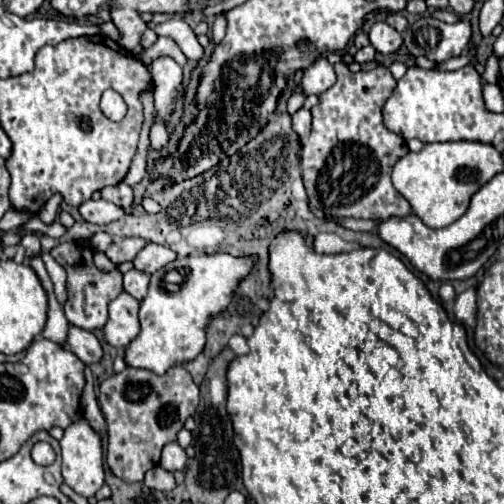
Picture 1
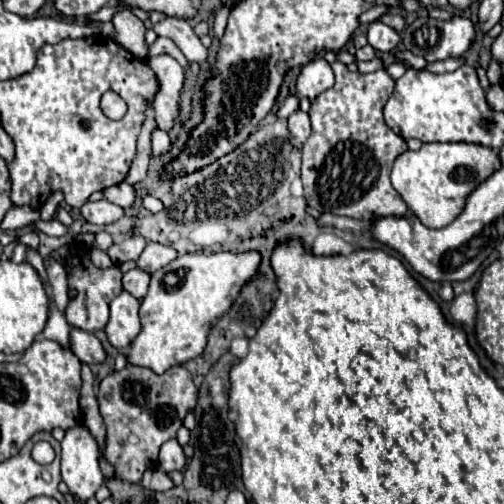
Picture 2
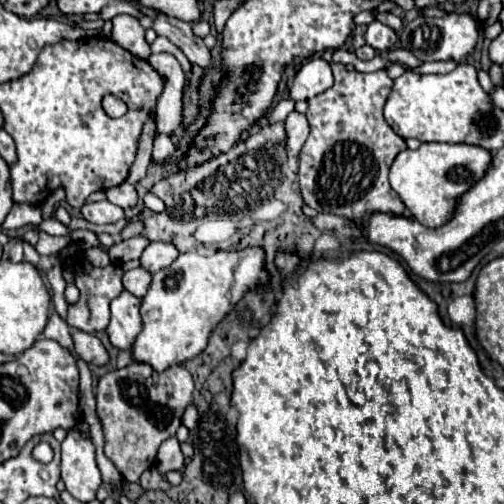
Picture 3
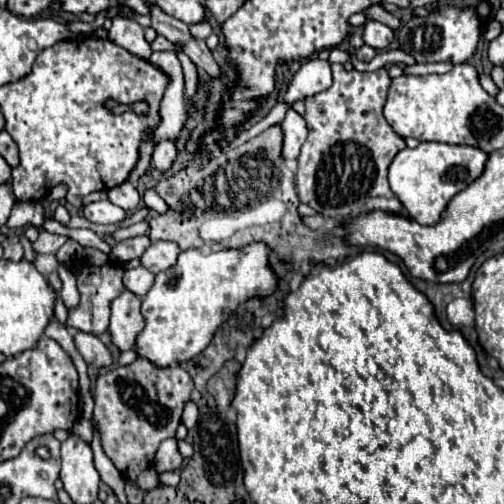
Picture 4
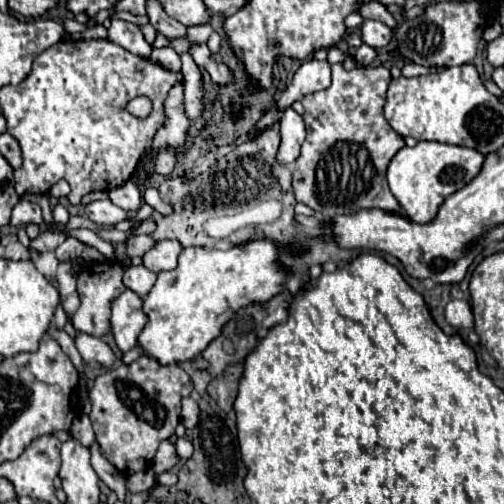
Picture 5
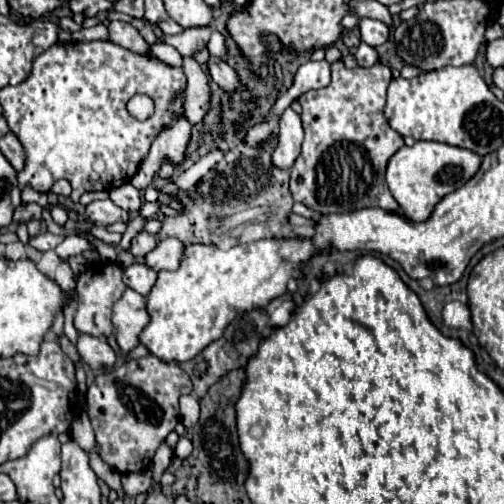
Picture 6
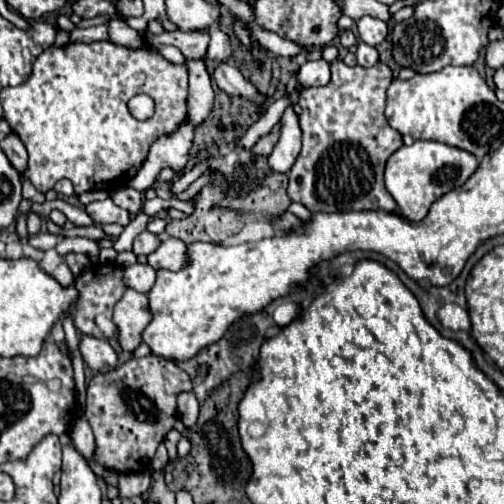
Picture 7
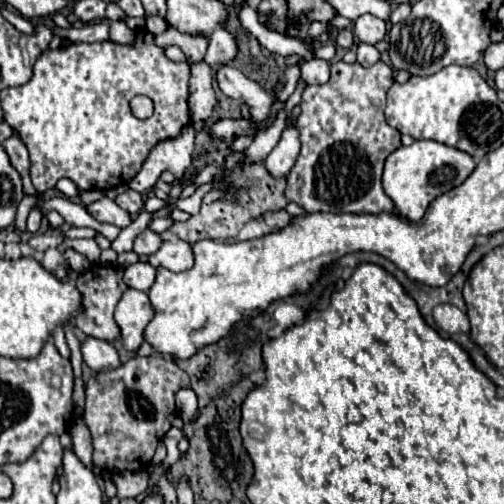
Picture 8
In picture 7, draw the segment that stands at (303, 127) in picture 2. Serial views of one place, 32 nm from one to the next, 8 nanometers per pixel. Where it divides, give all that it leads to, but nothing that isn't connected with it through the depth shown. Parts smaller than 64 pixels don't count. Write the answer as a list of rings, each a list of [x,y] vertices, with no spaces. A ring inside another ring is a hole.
[[[293,93],[290,97],[290,104],[282,116],[282,132],[280,140],[274,146],[274,150],[268,156],[268,166],[274,172],[288,172],[292,164],[296,162],[300,154],[300,142],[302,142],[302,132],[298,126],[298,116],[294,114],[293,105],[299,101],[300,94]]]

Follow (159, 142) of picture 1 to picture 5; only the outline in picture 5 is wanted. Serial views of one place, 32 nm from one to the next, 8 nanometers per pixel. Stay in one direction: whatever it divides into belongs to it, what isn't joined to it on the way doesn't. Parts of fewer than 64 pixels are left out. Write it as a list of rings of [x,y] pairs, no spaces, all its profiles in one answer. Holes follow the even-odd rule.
[[[162,150],[162,152],[158,154],[158,158],[156,158],[156,172],[158,172],[160,176],[168,176],[168,174],[172,174],[174,164],[176,164],[174,154],[168,152],[168,150]]]

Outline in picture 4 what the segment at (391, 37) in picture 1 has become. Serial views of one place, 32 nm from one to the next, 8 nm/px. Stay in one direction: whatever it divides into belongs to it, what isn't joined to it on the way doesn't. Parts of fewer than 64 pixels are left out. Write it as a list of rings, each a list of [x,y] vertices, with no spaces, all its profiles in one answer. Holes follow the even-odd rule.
[[[368,20],[364,24],[364,42],[376,50],[382,50],[382,48],[388,48],[388,44],[394,40],[394,32],[382,24],[382,22],[376,22],[376,20]]]

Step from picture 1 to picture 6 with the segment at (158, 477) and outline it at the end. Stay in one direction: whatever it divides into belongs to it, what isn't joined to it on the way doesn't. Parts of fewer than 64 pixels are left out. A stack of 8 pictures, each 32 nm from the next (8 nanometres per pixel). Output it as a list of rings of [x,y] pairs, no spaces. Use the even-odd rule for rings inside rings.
[[[134,472],[134,474],[122,474],[122,490],[124,496],[138,496],[142,492],[148,492],[152,486],[152,472]]]

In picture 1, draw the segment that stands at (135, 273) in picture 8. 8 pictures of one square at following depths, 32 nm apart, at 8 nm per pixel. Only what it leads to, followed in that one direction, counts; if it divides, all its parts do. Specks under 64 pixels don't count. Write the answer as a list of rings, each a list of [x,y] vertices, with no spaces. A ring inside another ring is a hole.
[[[130,270],[130,272],[124,274],[124,290],[128,294],[132,294],[136,300],[142,300],[146,296],[148,282],[150,282],[150,276],[146,272]]]

